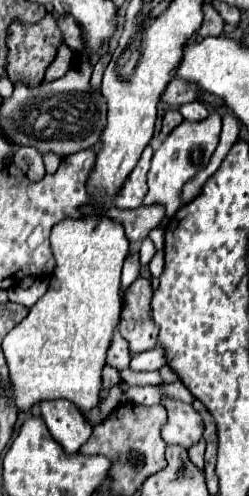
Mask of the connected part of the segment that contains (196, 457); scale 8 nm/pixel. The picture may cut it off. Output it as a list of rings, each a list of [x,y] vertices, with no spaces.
[[[203,438],[200,440],[199,443],[192,446],[188,450],[190,460],[201,470],[204,468],[205,464],[204,461],[205,450],[206,450],[206,442]]]

